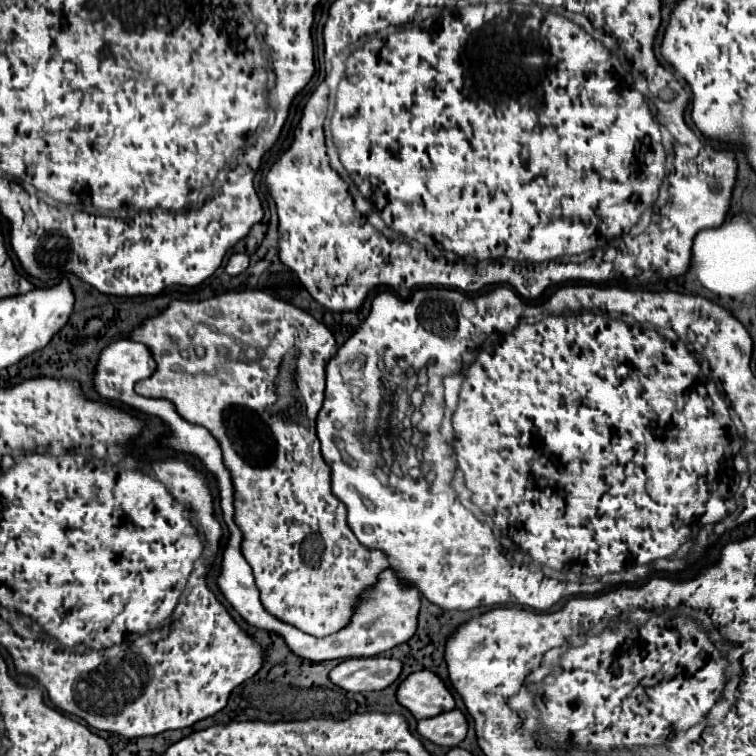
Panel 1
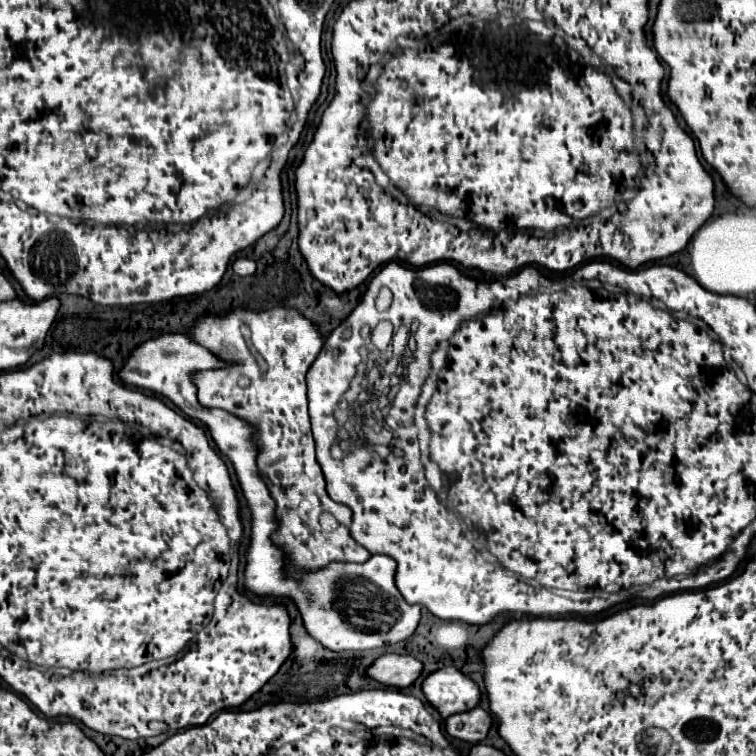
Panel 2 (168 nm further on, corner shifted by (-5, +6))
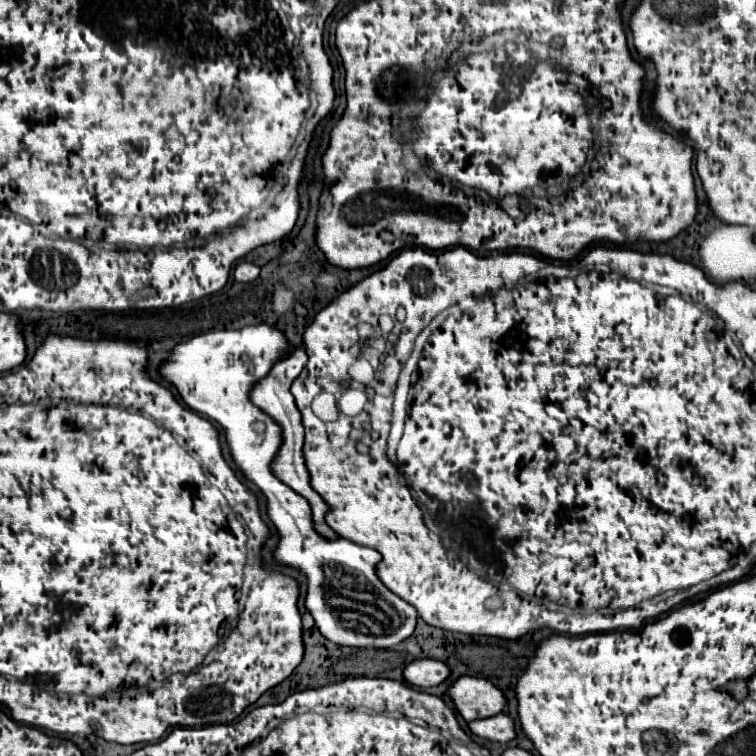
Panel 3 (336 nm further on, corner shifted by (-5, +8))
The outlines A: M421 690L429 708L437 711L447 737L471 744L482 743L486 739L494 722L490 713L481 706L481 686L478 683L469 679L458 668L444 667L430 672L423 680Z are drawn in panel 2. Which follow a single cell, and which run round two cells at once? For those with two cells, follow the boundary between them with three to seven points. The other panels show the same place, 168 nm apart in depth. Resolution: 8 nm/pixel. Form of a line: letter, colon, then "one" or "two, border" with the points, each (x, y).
A: two, border (480, 705), (475, 705), (463, 711), (457, 711), (441, 720)

